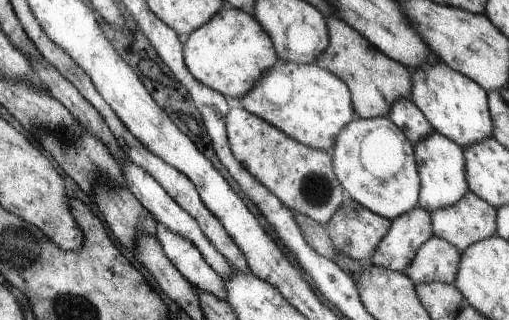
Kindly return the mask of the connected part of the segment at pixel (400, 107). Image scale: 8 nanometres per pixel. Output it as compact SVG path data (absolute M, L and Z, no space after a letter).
M402 98L392 105L386 117L390 118L413 144L425 140L432 132L433 125L430 125L429 118L418 109L417 105L408 98Z

